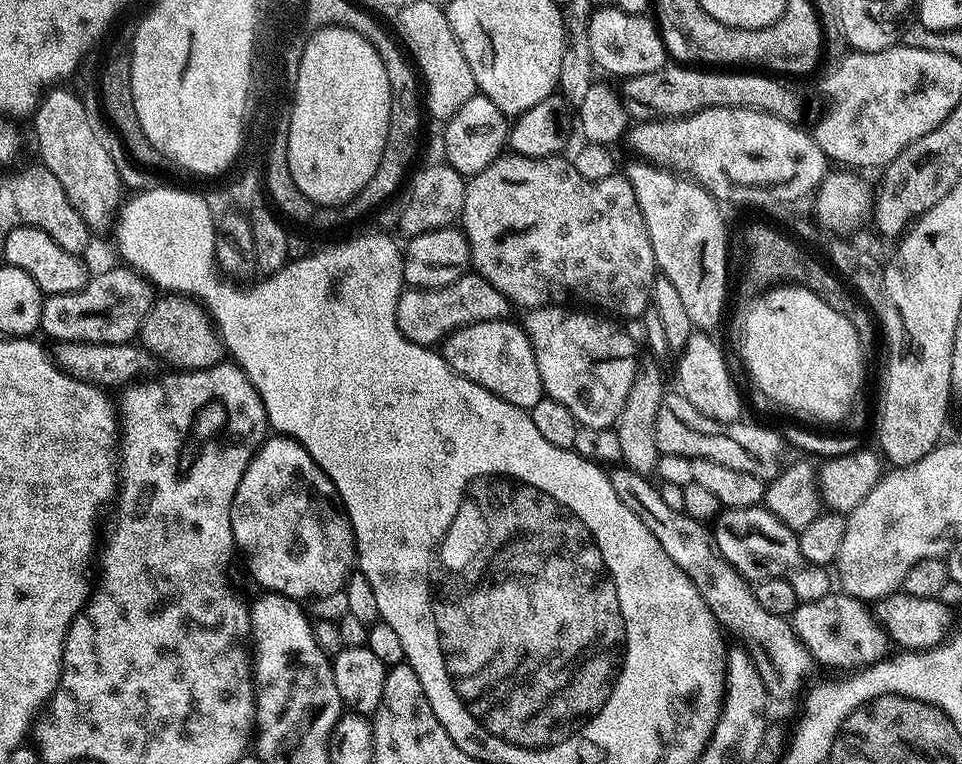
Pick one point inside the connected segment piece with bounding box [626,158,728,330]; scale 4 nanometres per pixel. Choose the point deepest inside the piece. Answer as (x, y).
(686, 228)

